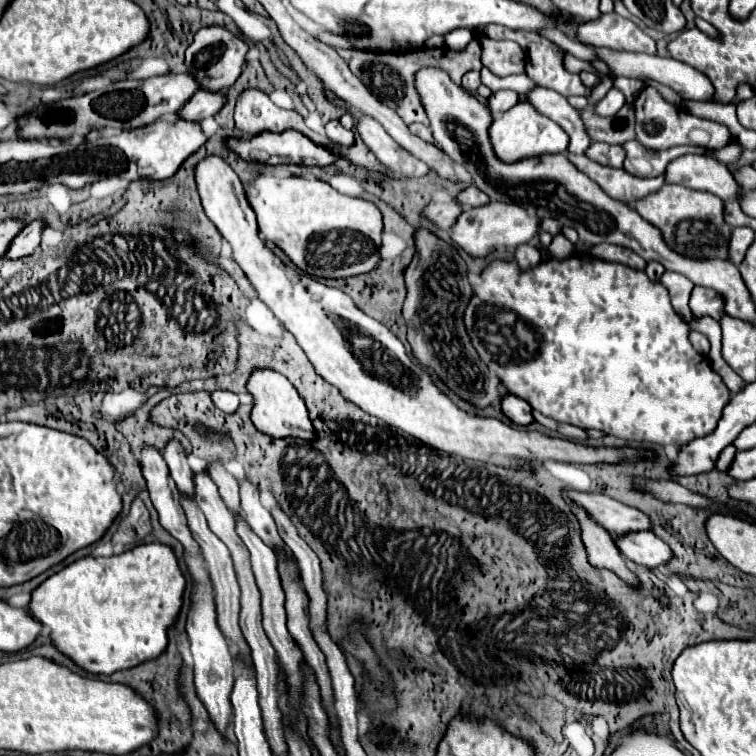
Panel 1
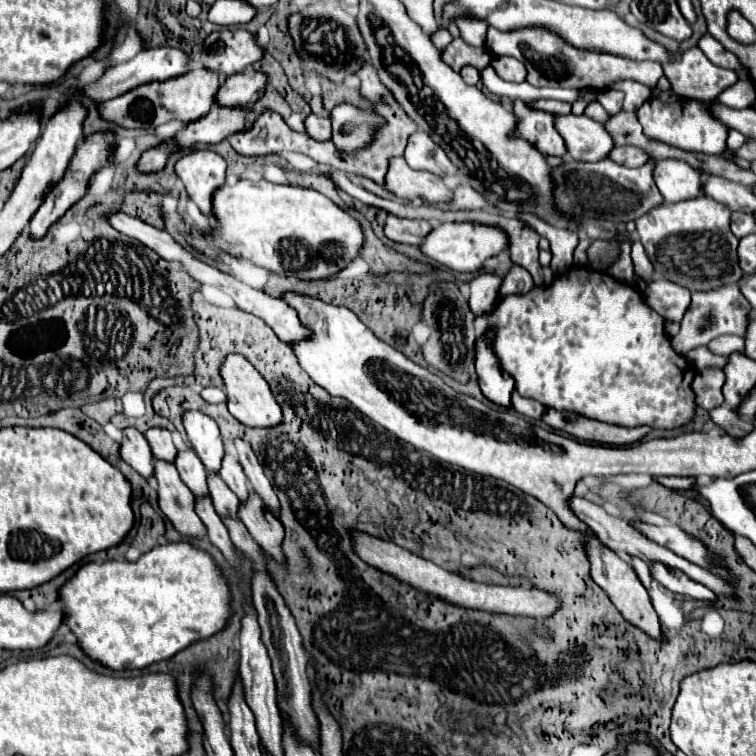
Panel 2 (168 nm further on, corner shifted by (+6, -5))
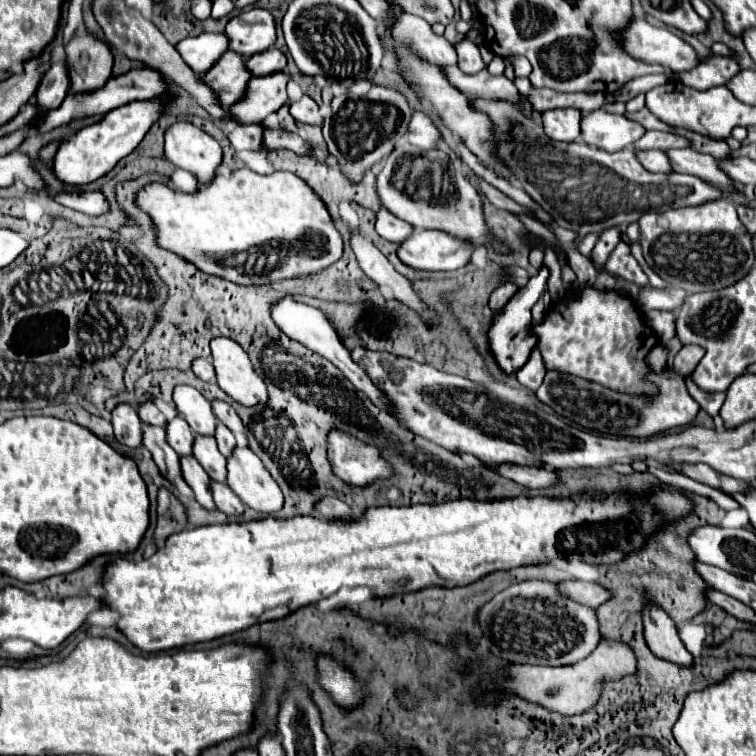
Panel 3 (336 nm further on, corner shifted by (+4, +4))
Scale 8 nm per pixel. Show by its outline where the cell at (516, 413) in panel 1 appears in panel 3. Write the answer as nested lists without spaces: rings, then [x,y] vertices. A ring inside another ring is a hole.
[[[543,266],[543,268],[539,270],[539,274],[533,276],[533,278],[529,280],[529,284],[527,284],[525,288],[521,288],[521,290],[515,294],[515,298],[513,298],[511,302],[507,302],[505,308],[501,308],[501,312],[495,314],[493,320],[491,320],[491,326],[489,326],[489,332],[487,332],[489,350],[491,350],[497,366],[499,366],[507,376],[513,376],[513,374],[527,362],[533,346],[537,344],[535,336],[529,334],[531,326],[535,324],[535,322],[533,322],[533,316],[531,316],[531,308],[533,308],[539,300],[543,300],[543,298],[547,296],[547,276],[549,276],[549,272],[547,272],[547,268]]]

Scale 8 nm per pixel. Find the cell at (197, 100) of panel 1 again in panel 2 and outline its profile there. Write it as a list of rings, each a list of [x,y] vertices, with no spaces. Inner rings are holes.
[[[255,71],[253,75],[247,73],[235,73],[225,79],[217,93],[217,103],[225,107],[249,107],[259,97],[263,97],[267,85],[267,73]]]

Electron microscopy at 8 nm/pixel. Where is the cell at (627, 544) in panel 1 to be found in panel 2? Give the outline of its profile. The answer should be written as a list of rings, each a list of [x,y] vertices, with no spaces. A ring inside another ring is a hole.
[[[649,565],[651,567],[651,575],[655,581],[659,581],[663,587],[681,593],[685,597],[691,599],[699,599],[699,601],[707,601],[707,603],[717,603],[717,595],[713,591],[709,591],[707,587],[691,581],[689,577],[685,577],[685,573],[679,573],[677,569],[667,569],[665,565]]]

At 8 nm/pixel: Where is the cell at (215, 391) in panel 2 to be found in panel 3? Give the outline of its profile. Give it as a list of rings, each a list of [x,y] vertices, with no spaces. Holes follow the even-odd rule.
[[[195,360],[193,372],[203,382],[215,382],[215,368],[213,368],[213,364],[209,360]]]

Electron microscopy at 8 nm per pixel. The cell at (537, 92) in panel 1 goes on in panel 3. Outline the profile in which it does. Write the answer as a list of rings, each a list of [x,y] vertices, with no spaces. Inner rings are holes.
[[[605,110],[581,112],[581,136],[579,142],[601,148],[605,152],[615,152],[631,146],[639,136],[643,136],[641,124],[627,120],[621,114],[609,114]]]

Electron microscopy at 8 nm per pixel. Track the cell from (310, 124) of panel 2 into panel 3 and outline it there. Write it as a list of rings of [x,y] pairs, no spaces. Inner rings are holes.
[[[303,96],[299,102],[293,102],[289,112],[297,122],[303,122],[303,124],[319,124],[323,120],[319,114],[317,102],[309,96]]]

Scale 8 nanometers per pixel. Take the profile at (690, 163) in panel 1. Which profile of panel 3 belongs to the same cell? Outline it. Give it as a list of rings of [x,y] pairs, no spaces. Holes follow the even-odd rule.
[[[655,150],[637,152],[637,158],[643,164],[643,168],[647,168],[651,172],[661,172],[661,174],[671,174],[673,172],[669,156],[665,152],[655,152]]]

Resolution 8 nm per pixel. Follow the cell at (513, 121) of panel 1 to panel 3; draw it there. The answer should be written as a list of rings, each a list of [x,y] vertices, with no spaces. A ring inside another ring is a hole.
[[[577,108],[545,110],[541,112],[543,130],[551,140],[573,142],[579,138],[579,116],[581,112]]]

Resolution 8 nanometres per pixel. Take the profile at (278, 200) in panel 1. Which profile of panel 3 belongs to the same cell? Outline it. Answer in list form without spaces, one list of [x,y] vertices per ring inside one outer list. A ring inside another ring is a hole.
[[[243,168],[235,170],[229,178],[217,176],[207,188],[195,194],[173,192],[163,184],[149,184],[137,194],[137,204],[153,218],[159,246],[173,250],[203,272],[237,280],[237,284],[269,284],[281,278],[293,278],[295,274],[321,272],[343,254],[343,238],[325,202],[305,180],[291,172],[263,176]]]

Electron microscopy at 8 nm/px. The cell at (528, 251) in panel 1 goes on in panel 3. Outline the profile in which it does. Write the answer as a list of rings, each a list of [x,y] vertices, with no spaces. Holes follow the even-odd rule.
[[[505,282],[505,284],[501,284],[499,288],[495,288],[493,294],[491,294],[491,300],[489,300],[491,310],[493,310],[493,312],[499,312],[499,310],[515,296],[517,290],[519,290],[519,286],[517,286],[515,282]]]

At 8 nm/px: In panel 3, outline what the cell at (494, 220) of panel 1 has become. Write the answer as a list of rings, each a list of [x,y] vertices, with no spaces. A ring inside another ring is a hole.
[[[415,230],[399,248],[399,258],[419,270],[451,272],[469,264],[477,246],[441,230]]]

